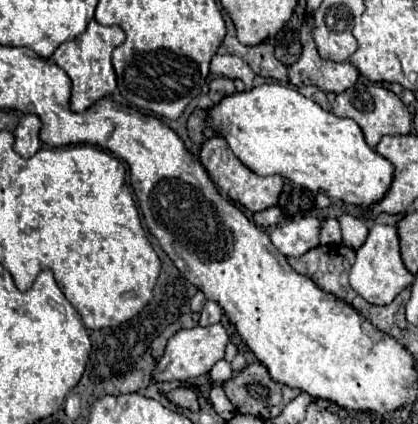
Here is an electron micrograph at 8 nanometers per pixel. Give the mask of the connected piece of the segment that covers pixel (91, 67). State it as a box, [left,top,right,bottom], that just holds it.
[52,21,126,111]

